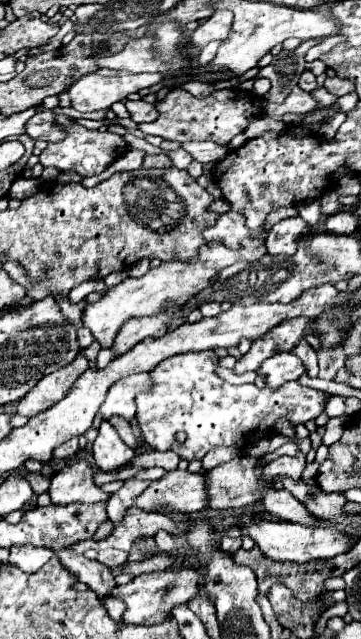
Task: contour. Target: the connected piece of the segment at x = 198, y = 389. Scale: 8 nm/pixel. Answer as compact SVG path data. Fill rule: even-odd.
M194 352L178 354L162 360L152 376L152 390L136 398L138 426L144 442L154 450L172 450L184 460L202 460L216 446L248 446L268 434L278 418L288 418L292 424L304 424L324 412L326 392L286 382L280 388L258 388L254 384L232 386L214 374L216 354ZM184 432L186 440L178 442L176 434Z

